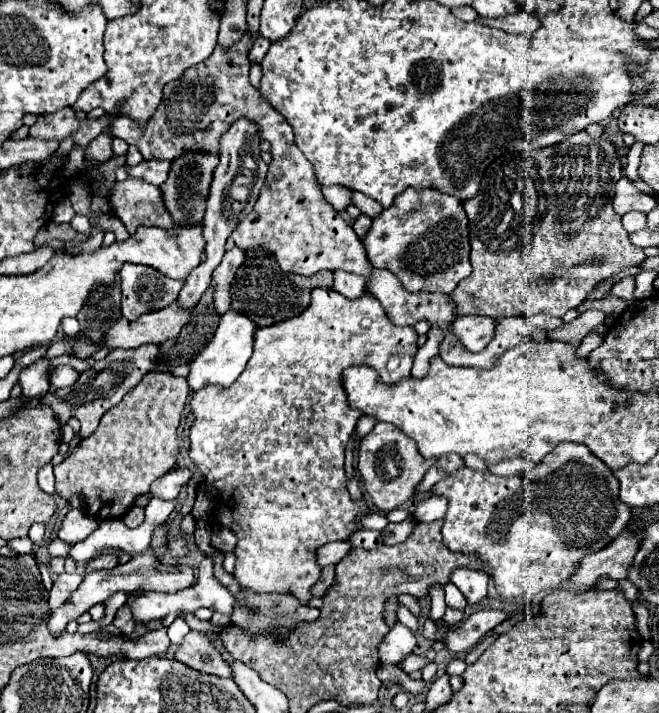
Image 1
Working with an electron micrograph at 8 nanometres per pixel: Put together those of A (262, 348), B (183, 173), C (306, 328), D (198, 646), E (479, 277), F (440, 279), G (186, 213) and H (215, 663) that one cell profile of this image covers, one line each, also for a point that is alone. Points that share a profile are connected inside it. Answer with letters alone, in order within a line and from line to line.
A C
B G
D H
E
F

